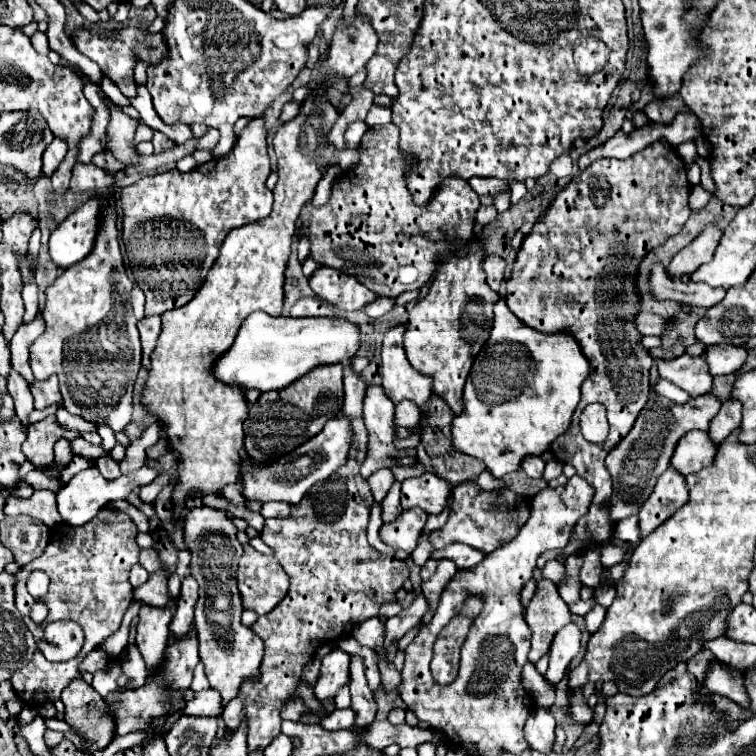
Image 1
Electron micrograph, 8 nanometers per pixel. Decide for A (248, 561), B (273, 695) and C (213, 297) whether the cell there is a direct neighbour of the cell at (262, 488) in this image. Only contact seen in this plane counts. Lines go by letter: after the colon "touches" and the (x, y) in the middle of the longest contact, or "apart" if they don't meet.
A: apart
B: touches (349, 448)
C: touches (241, 470)

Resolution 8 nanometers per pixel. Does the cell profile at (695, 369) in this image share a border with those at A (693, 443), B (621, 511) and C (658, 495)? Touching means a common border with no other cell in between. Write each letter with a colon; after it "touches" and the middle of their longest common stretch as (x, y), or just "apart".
A: apart
B: touches (700, 395)
C: apart

